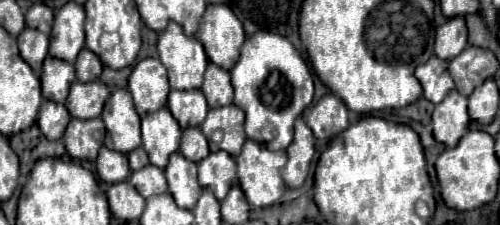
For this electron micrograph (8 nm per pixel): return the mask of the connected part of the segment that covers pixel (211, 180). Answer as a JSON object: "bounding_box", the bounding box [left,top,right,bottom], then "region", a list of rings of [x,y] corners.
{"bounding_box":[199,151,237,201],"region":[[[225,151],[209,153],[203,161],[199,161],[199,183],[201,187],[211,189],[219,201],[225,199],[227,191],[235,183],[235,177],[237,177],[235,159]]]}

